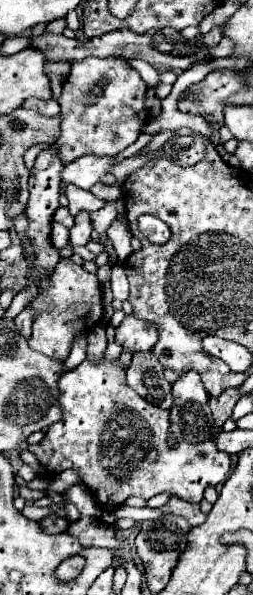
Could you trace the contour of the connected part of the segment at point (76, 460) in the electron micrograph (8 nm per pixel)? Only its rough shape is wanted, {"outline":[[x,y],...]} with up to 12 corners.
{"outline":[[119,359],[59,379],[63,417],[29,445],[101,507],[199,503],[229,455],[189,443]]}

